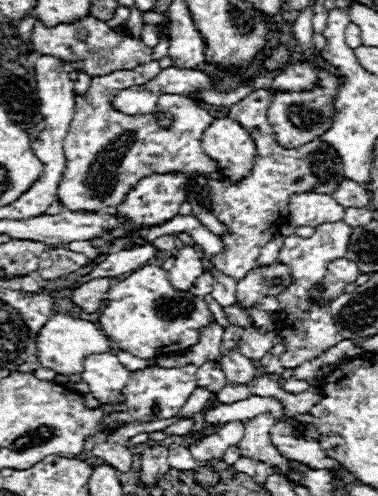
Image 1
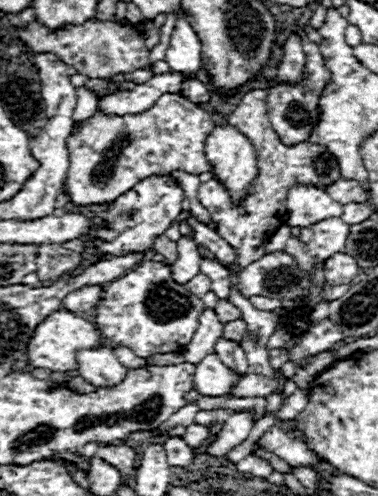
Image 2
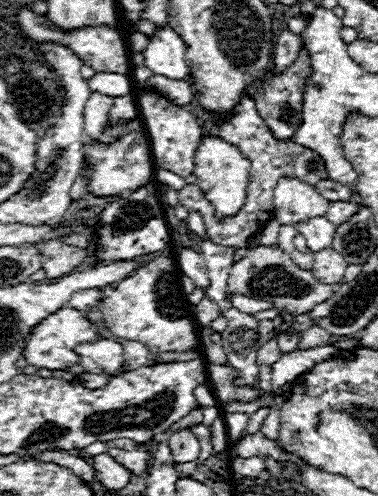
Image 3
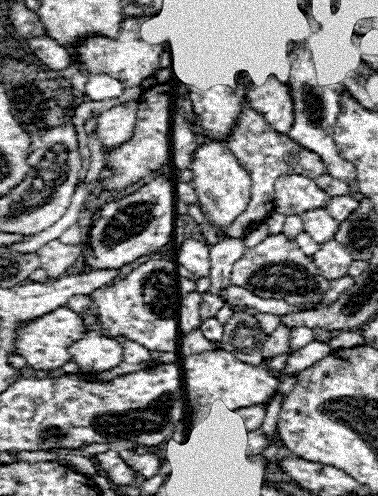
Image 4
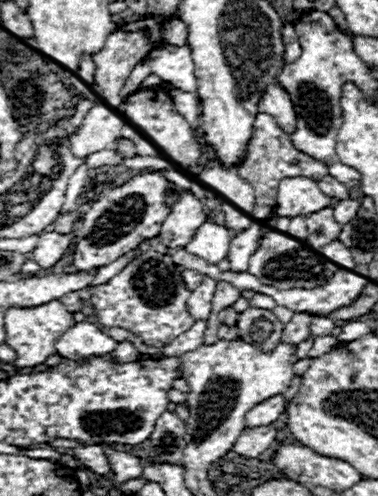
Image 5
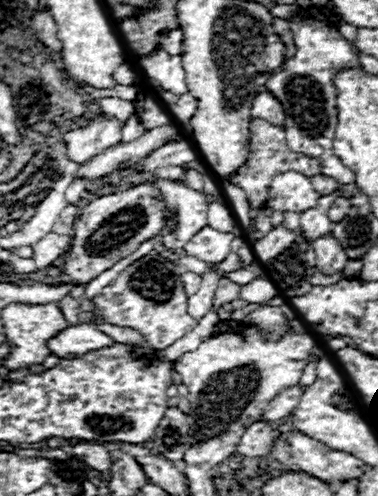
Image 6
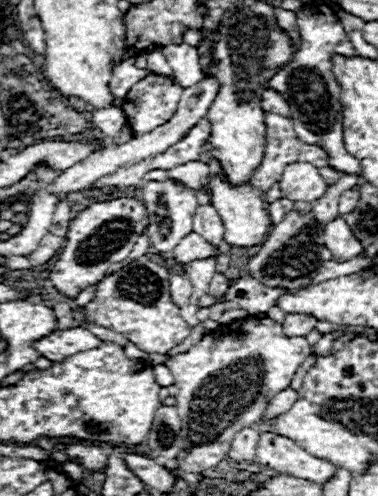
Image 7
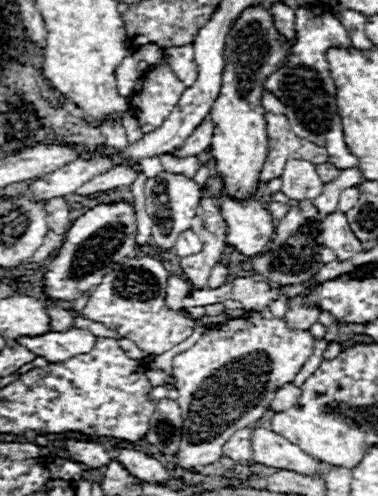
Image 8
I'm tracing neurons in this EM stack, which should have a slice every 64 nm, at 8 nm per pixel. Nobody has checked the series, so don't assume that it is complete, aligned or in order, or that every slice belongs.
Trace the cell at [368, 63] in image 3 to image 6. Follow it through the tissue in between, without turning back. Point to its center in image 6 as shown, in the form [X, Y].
[374, 41]

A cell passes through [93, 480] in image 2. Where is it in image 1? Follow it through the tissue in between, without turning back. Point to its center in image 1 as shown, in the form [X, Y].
[106, 490]

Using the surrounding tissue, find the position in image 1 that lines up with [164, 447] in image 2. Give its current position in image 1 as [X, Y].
[164, 447]

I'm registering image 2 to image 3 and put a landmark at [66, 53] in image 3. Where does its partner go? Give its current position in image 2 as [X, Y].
[53, 55]

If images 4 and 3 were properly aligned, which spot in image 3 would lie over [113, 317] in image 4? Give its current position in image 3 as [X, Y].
[116, 315]

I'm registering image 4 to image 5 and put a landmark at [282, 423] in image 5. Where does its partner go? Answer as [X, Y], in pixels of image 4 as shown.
[270, 427]

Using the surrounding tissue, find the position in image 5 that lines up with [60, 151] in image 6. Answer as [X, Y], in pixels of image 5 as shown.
[56, 150]

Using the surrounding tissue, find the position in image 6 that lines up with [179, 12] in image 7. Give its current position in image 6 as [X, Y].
[165, 21]

